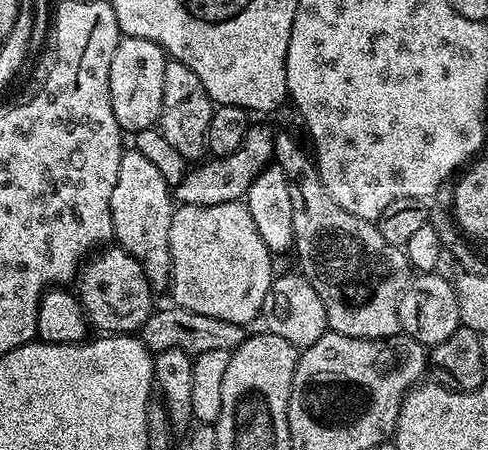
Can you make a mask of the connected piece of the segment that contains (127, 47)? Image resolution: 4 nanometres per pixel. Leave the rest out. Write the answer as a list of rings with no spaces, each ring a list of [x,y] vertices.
[[[122,37],[121,43],[115,48],[115,56],[111,56],[109,69],[111,108],[115,112],[115,120],[119,120],[124,133],[136,134],[139,131],[151,130],[160,123],[163,108],[163,68],[166,61],[164,48],[146,38]]]

